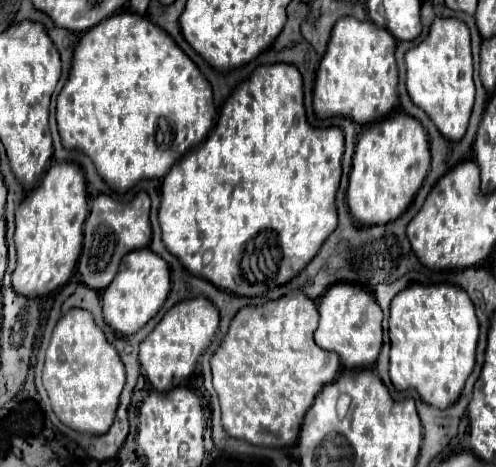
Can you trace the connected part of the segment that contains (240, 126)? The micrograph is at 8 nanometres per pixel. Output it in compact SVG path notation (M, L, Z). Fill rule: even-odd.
M274 63L274 65L262 65L258 67L260 71L254 71L248 79L238 83L230 97L226 99L216 127L210 131L208 139L184 155L178 163L172 165L172 171L162 181L162 201L160 201L160 227L162 227L162 243L164 247L180 259L180 263L198 277L204 277L212 281L216 287L236 293L236 295L264 295L266 291L274 289L276 285L288 283L292 277L296 277L306 263L318 253L322 243L328 239L328 235L336 229L338 223L338 213L334 205L334 197L340 185L340 175L342 175L342 153L344 153L344 133L340 127L330 127L326 131L314 129L304 111L304 97L302 97L302 75L296 65L292 63Z

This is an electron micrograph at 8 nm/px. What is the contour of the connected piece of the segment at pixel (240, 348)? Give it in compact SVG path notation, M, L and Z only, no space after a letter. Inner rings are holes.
M302 291L282 295L280 299L266 301L258 307L242 307L234 315L222 345L210 359L214 389L220 397L222 427L230 437L268 447L286 447L296 443L304 413L312 405L316 393L326 383L332 383L340 369L338 355L334 351L324 351L314 343L316 325L316 305Z

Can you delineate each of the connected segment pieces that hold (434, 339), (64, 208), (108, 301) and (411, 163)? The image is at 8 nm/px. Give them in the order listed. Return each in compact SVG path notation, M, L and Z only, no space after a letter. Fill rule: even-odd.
M414 283L402 289L390 303L390 379L396 389L416 389L420 397L446 409L452 405L474 369L478 321L468 293L450 283Z
M54 163L40 185L16 209L18 265L12 273L12 287L26 297L46 295L68 283L82 249L82 227L88 217L88 191L84 171L74 163Z
M150 247L130 251L124 255L118 275L114 281L102 291L102 309L106 323L120 335L136 333L150 317L158 313L170 293L170 271L166 261L156 255Z
M402 111L372 123L356 143L346 201L352 217L362 225L390 223L412 203L430 167L428 137L422 123Z

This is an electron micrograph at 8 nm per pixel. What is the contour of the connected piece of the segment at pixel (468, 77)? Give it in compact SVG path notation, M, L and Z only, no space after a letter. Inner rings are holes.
M436 17L426 39L406 53L406 69L406 87L412 101L430 115L444 137L458 141L468 127L474 105L470 31L466 23L460 19Z

